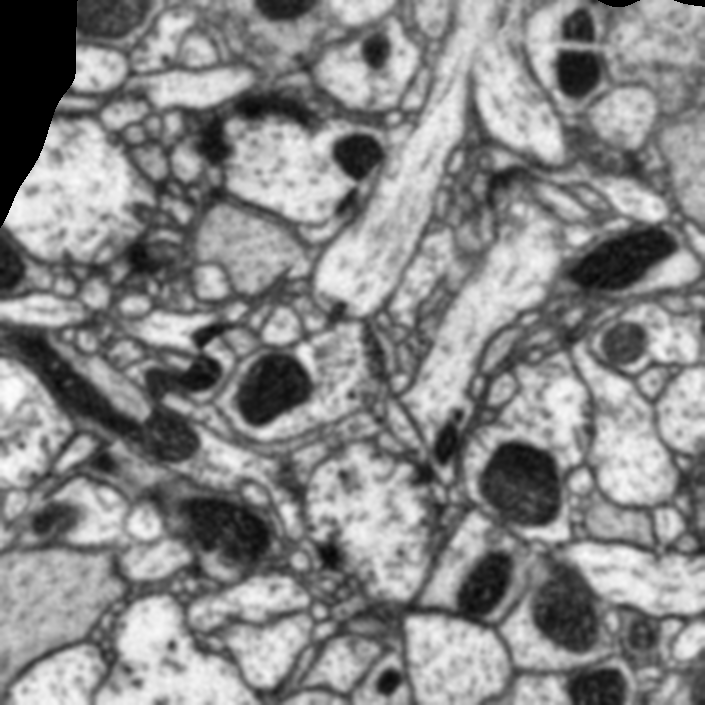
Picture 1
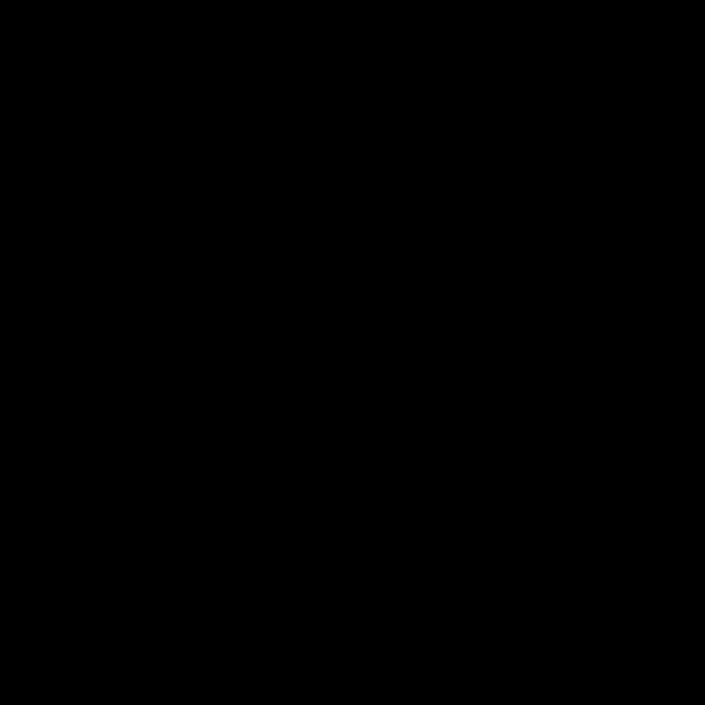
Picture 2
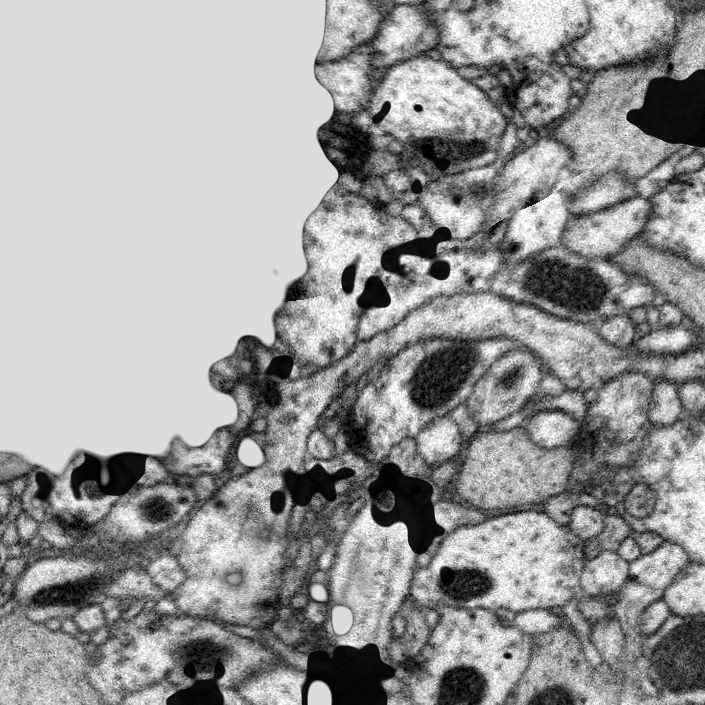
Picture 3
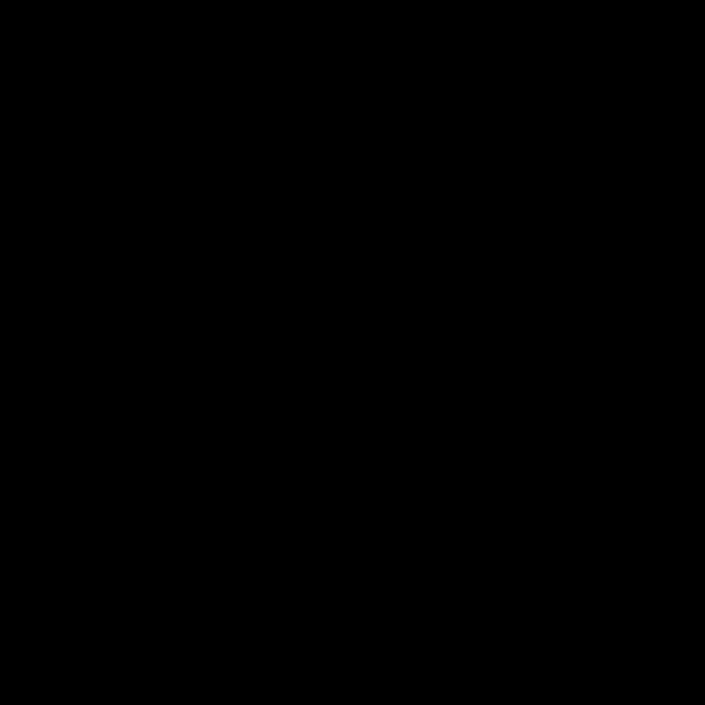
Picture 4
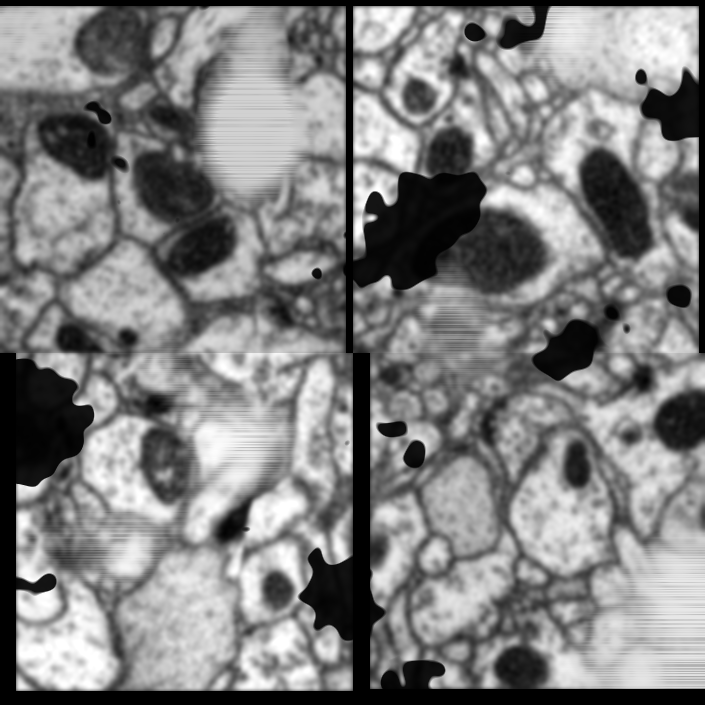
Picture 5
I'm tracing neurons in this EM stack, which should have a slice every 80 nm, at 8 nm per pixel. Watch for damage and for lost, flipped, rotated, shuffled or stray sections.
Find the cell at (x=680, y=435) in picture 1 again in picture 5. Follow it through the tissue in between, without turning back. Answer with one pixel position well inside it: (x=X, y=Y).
(x=375, y=14)

